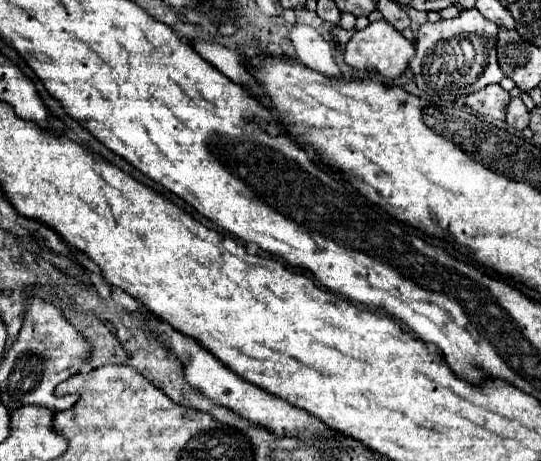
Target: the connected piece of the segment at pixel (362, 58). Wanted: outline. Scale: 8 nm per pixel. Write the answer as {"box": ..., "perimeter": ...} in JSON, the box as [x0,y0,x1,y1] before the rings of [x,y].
{"box":[344,21,416,79],"perimeter":[[[388,21],[370,23],[366,29],[356,31],[348,41],[344,61],[356,71],[378,71],[384,79],[398,79],[410,65],[412,57],[416,57],[416,47],[408,41],[400,31],[396,31]]]}

